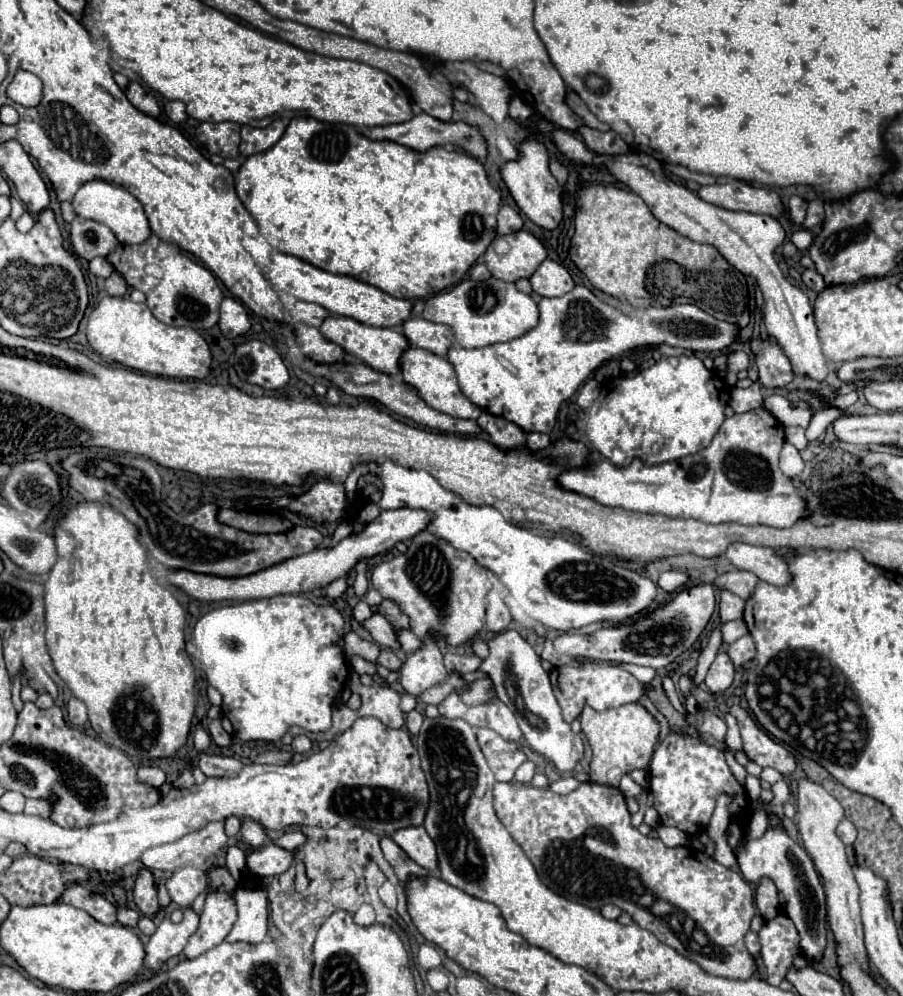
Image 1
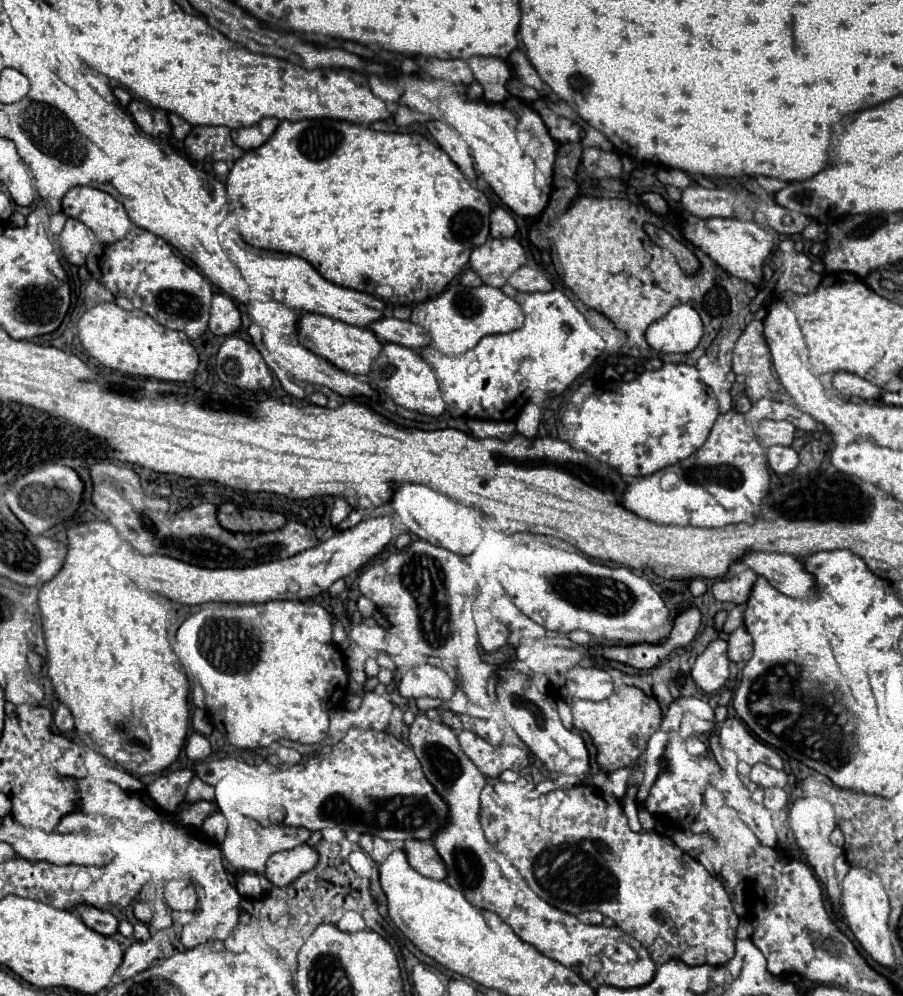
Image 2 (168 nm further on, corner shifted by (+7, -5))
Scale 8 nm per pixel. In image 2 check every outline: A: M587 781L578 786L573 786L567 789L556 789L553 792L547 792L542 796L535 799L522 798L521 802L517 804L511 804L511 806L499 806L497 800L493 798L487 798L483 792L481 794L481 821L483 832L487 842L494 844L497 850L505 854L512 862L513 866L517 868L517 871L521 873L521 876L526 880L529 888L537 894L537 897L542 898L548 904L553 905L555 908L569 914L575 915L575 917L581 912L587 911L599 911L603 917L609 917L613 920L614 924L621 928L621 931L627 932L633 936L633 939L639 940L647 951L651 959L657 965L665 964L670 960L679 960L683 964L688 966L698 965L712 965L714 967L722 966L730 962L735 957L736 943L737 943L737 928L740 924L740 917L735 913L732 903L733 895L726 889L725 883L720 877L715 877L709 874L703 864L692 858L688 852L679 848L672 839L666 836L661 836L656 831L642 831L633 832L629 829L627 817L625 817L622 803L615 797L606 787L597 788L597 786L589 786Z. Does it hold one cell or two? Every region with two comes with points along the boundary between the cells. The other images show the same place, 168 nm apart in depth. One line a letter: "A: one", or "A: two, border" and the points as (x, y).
A: one

